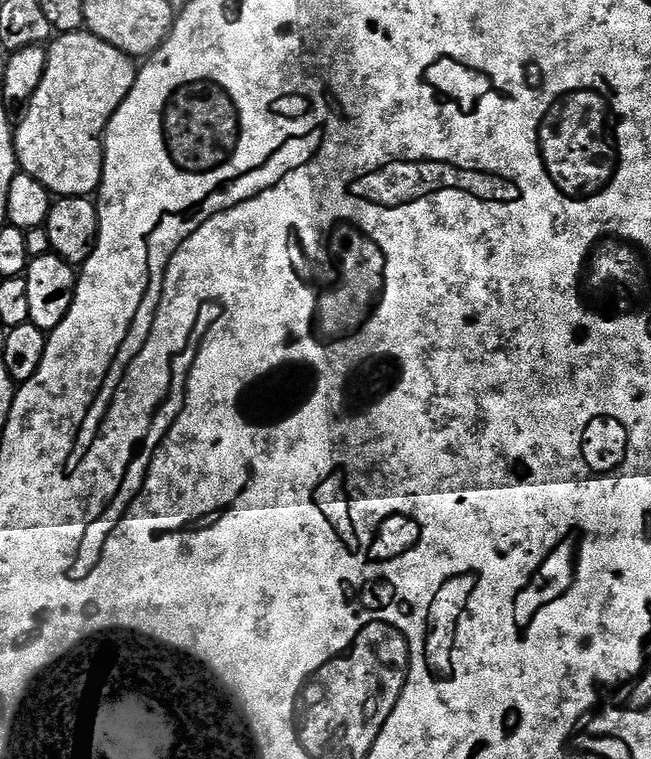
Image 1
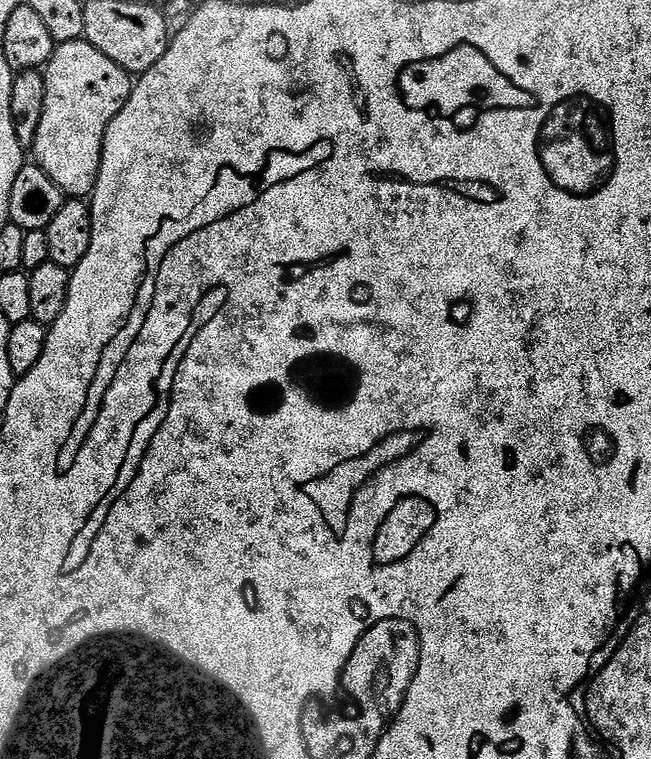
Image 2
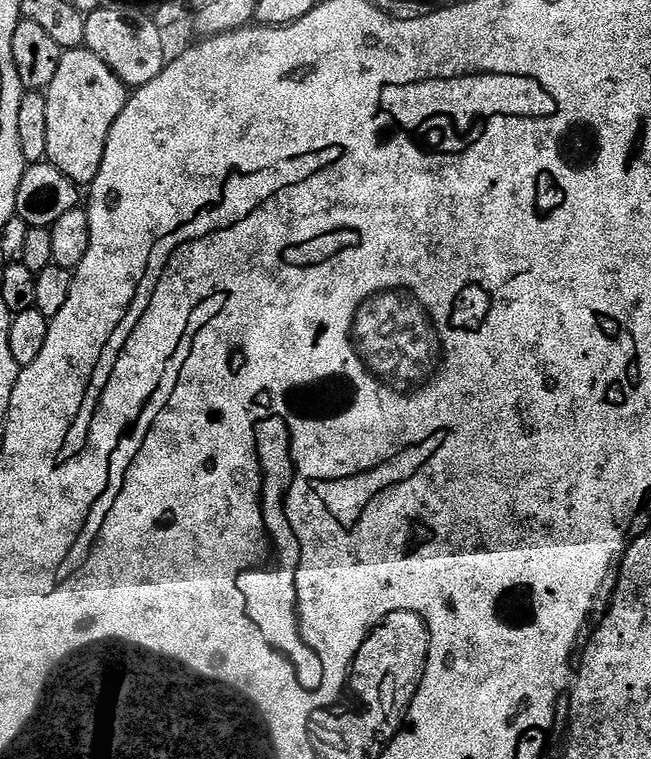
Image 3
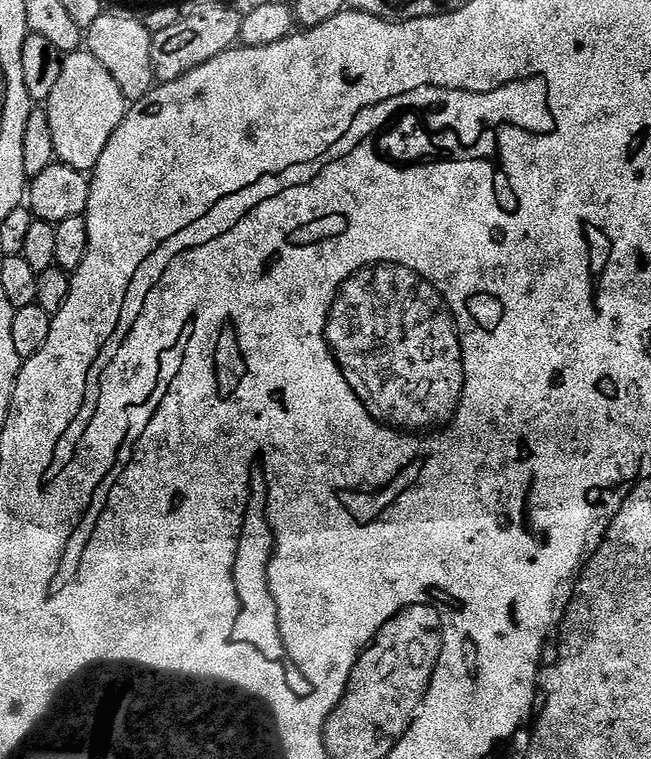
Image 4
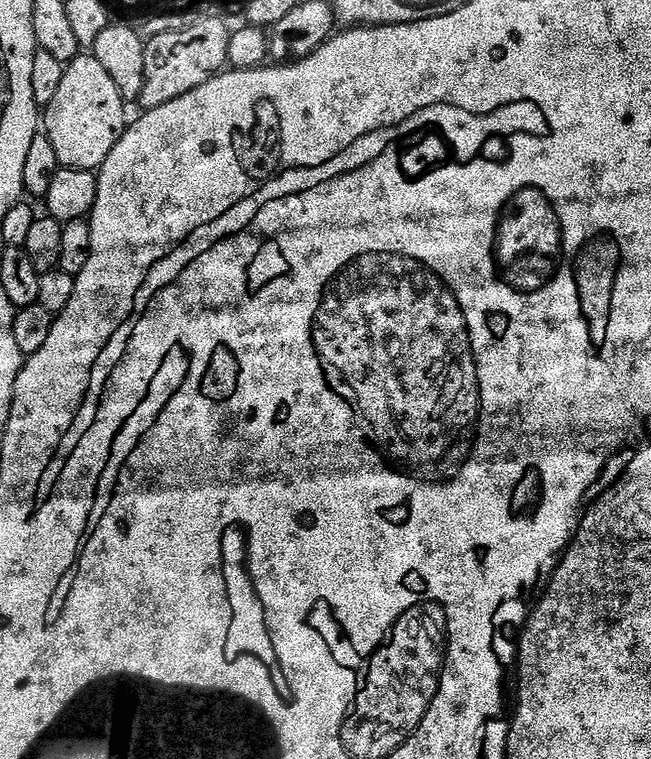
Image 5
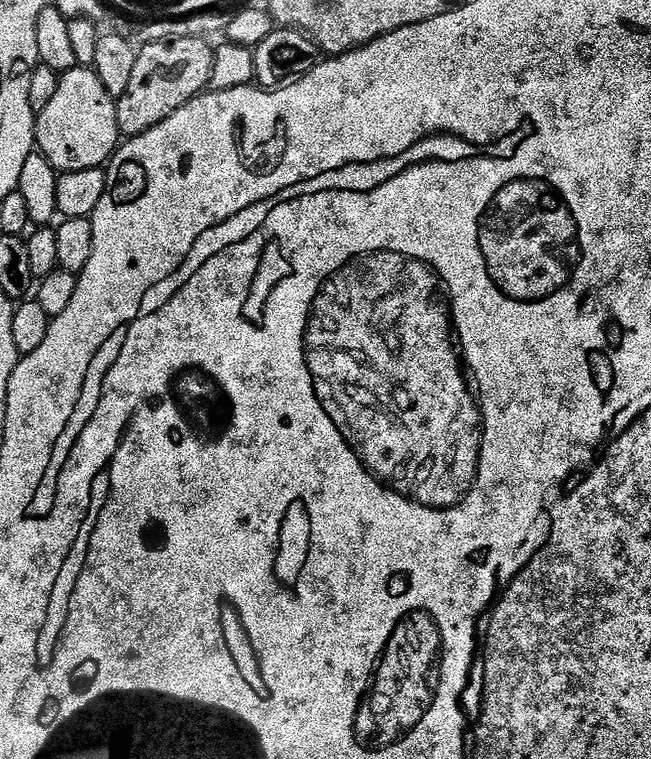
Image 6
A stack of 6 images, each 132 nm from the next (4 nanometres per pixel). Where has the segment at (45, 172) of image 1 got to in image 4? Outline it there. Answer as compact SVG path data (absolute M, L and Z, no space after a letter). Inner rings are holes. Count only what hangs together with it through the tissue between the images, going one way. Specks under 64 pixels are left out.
M87 50L70 52L64 56L62 75L46 101L50 118L50 134L54 134L54 150L59 163L88 174L98 166L106 142L124 121L126 101L118 82L110 78L106 66L98 62Z

